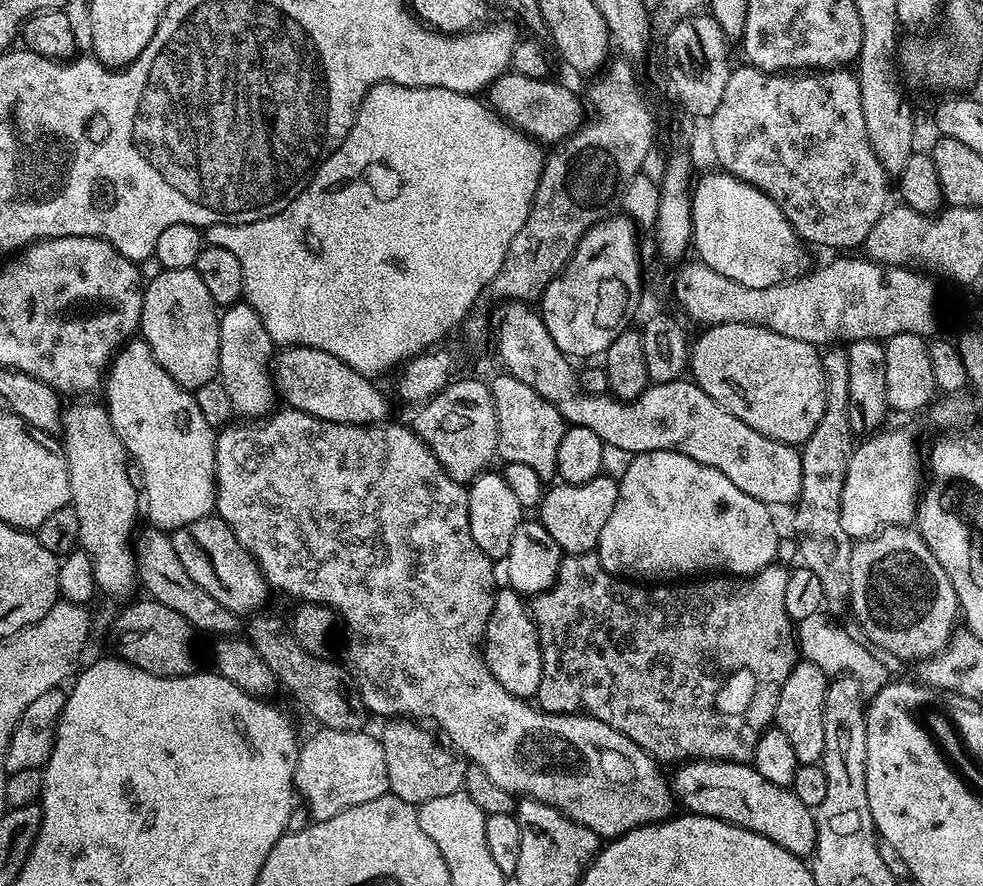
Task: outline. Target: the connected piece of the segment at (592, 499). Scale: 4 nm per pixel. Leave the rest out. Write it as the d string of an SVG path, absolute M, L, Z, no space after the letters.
M607 474L598 475L585 484L553 483L540 499L538 521L564 554L573 556L591 552L600 540L602 526L606 526L606 518L614 514L619 489L617 477Z

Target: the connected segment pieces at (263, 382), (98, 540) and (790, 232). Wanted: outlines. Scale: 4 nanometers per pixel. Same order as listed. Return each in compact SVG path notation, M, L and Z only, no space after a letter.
M237 302L227 305L219 313L219 317L218 378L226 386L226 394L230 394L233 413L240 418L247 417L249 414L271 413L278 404L274 372L270 367L274 360L274 345L270 334L266 334L266 326L262 326L262 318L258 310L254 310L247 302Z
M80 398L77 404L72 404L63 409L62 412L62 447L64 450L64 457L68 463L68 473L70 474L70 490L72 491L72 499L70 506L78 514L78 526L80 527L80 543L79 547L90 554L90 558L94 562L94 578L96 579L96 587L101 593L104 592L108 596L124 596L128 591L137 583L136 572L136 556L133 552L133 536L137 531L136 526L136 498L138 500L138 492L132 486L130 486L129 475L127 474L127 464L130 459L128 452L124 448L124 444L118 438L118 434L114 430L114 426L110 422L108 417L108 409L103 403L97 402L97 404L91 404L91 399Z
M715 171L706 173L701 180L699 177L692 189L692 244L694 252L696 248L700 255L697 256L699 263L718 270L718 274L726 274L726 278L734 278L734 282L742 282L742 286L774 286L785 277L799 277L809 264L804 257L805 245L790 226L786 214L782 214L778 205L753 184L729 172Z

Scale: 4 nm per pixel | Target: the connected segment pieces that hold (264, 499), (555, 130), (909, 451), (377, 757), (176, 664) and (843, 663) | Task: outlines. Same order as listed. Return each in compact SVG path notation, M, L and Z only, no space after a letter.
M287 406L281 407L279 410L273 411L271 414L265 415L263 418L252 418L247 422L236 422L240 424L232 424L228 422L223 425L216 432L216 507L214 509L215 515L224 520L229 526L230 530L234 530L234 534L238 538L240 545L248 551L256 560L256 565L262 570L262 574L267 578L269 585L273 589L276 588L280 592L285 592L288 596L293 596L296 602L303 602L305 604L327 604L329 608L338 613L339 619L342 621L342 628L348 631L348 645L344 648L343 659L346 661L346 667L352 674L353 680L356 681L356 688L362 694L362 702L365 708L373 717L384 716L383 718L411 718L417 722L428 722L424 720L432 719L442 731L445 732L447 743L465 761L482 766L482 770L486 770L486 775L493 780L498 786L502 786L502 790L511 792L513 797L527 798L529 800L537 800L546 806L554 806L564 816L569 816L574 822L578 822L582 826L586 826L590 830L594 830L594 834L601 838L615 838L626 834L635 828L641 828L647 824L657 824L660 820L667 820L673 815L674 797L672 794L672 785L669 777L664 776L661 765L658 763L656 757L651 756L649 752L644 752L642 746L638 746L634 742L630 742L630 738L626 738L626 734L622 734L618 730L614 730L610 726L606 726L606 722L602 722L598 718L587 714L569 714L567 712L546 712L541 710L535 703L529 702L527 699L510 694L498 682L498 678L494 678L494 674L490 674L490 670L484 661L484 653L482 651L482 641L484 638L484 631L486 630L486 622L490 618L490 610L494 606L494 598L496 597L496 589L498 581L496 576L492 573L494 568L494 561L486 554L482 554L482 550L478 550L478 542L474 542L474 538L470 534L470 514L468 513L468 490L465 485L458 483L454 478L450 478L450 474L444 471L440 464L440 460L432 453L431 448L425 444L424 439L416 433L411 427L408 428L404 424L392 424L393 422L381 422L379 424L339 424L330 420L323 420L322 418L314 418L309 412L300 412L296 408Z
M509 70L487 86L486 103L501 120L507 120L513 128L519 128L525 136L531 136L533 140L551 146L584 123L586 104L566 85L555 84L550 79L527 77L526 74Z
M892 428L889 432L877 431L855 445L850 458L850 466L846 470L846 482L842 486L842 502L840 517L842 530L853 538L872 536L884 528L908 526L915 521L916 506L922 496L922 456L916 453L916 444L908 432L900 428Z
M323 726L315 729L317 732L307 741L306 739L300 745L300 753L298 754L298 762L296 763L296 773L294 774L294 788L302 799L308 803L308 812L313 821L325 820L326 818L334 818L334 814L342 814L342 810L350 810L350 806L358 806L362 802L370 802L379 796L389 795L388 791L388 775L386 774L386 754L382 754L382 746L379 739L375 735L371 736L368 730L357 730L347 732L346 730L334 730Z
M151 598L136 600L124 608L112 624L115 655L136 668L155 676L191 676L197 671L196 652L192 649L194 629L190 622L169 606Z
M822 610L818 614L809 614L807 618L798 621L794 631L799 655L803 659L817 664L823 672L828 673L829 677L847 674L858 678L865 697L877 696L882 690L882 686L886 686L890 682L890 674L886 667L882 666L882 663L878 662L873 654L870 654L868 644L854 641L844 626L836 625L831 619L835 620L827 611Z

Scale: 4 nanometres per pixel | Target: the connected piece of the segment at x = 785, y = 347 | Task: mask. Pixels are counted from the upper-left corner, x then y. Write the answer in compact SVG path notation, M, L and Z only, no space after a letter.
M742 322L714 324L690 344L691 379L746 426L783 444L803 445L824 409L824 361L817 345Z

